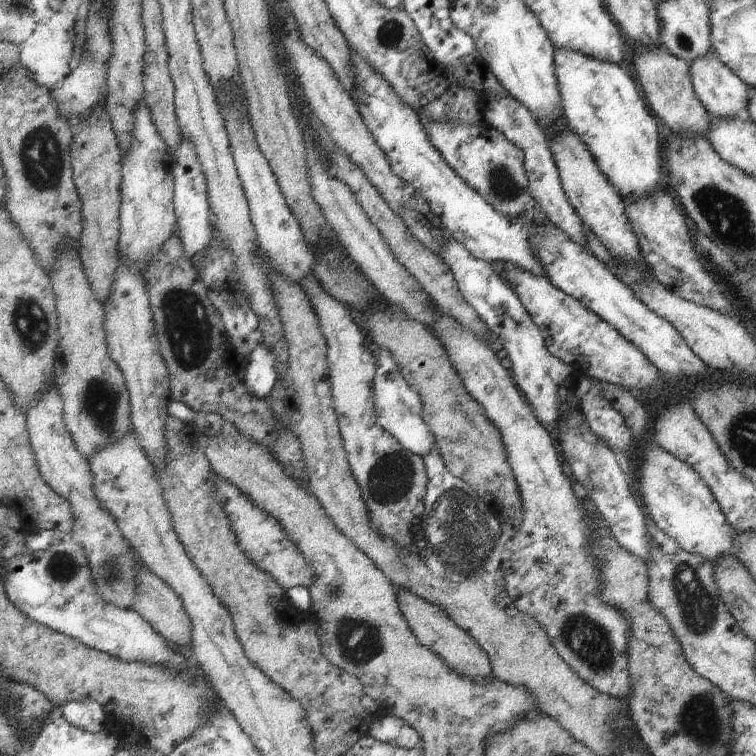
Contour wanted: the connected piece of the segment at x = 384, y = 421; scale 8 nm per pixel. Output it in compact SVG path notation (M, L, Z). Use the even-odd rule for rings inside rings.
M381 350L378 354L377 370L373 379L374 411L376 425L388 432L405 450L414 455L428 455L437 449L435 437L424 423L422 412L423 405L420 396L411 390L411 387L400 375L400 368L393 355L387 350Z

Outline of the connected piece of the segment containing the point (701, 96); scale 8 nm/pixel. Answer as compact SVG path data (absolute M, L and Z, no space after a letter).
M712 50L707 56L696 57L689 63L694 93L711 117L737 117L738 120L751 121L747 105L750 87L745 84L728 66L725 66Z

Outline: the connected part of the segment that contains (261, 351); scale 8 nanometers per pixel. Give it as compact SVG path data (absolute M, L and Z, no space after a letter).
M260 344L248 355L245 369L245 386L247 392L256 399L269 401L277 382L275 355L266 346Z

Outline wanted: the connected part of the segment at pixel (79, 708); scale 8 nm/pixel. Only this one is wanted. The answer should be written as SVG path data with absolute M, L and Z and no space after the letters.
M92 700L67 703L61 714L65 722L91 734L103 731L107 716L104 708Z

